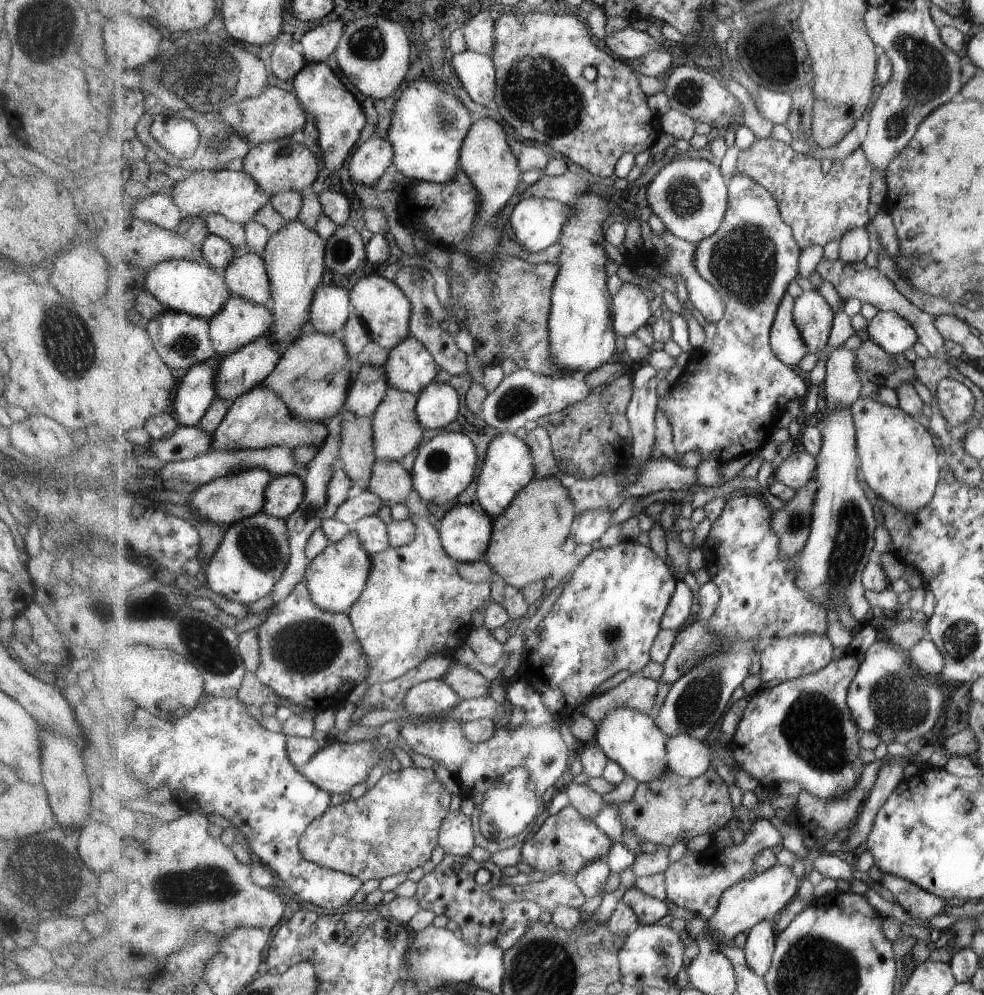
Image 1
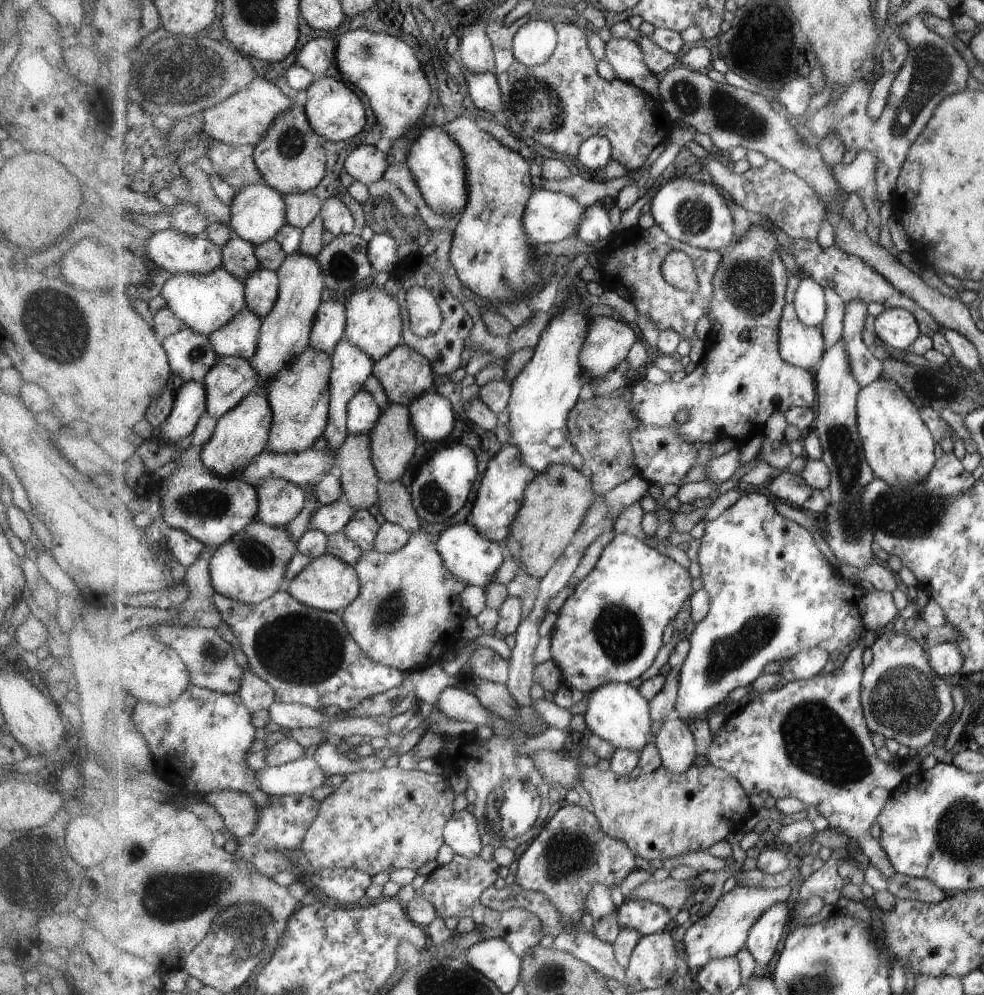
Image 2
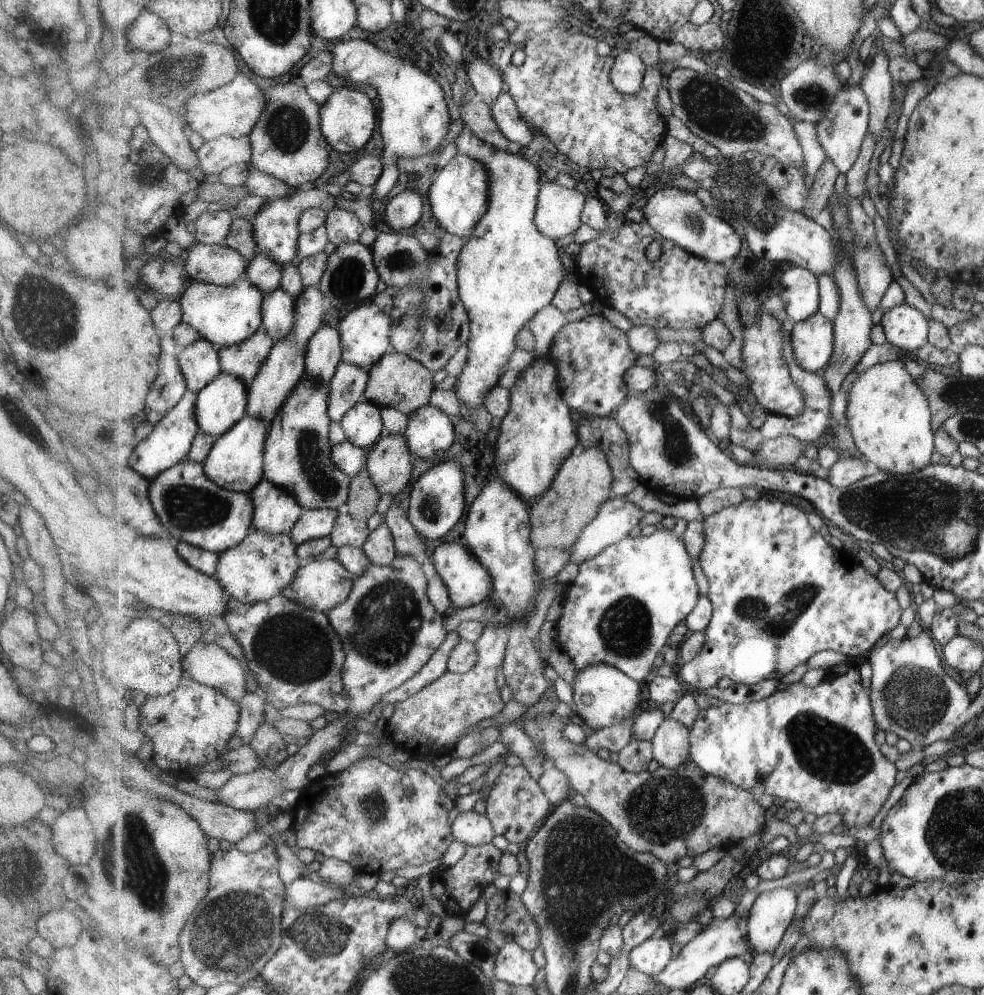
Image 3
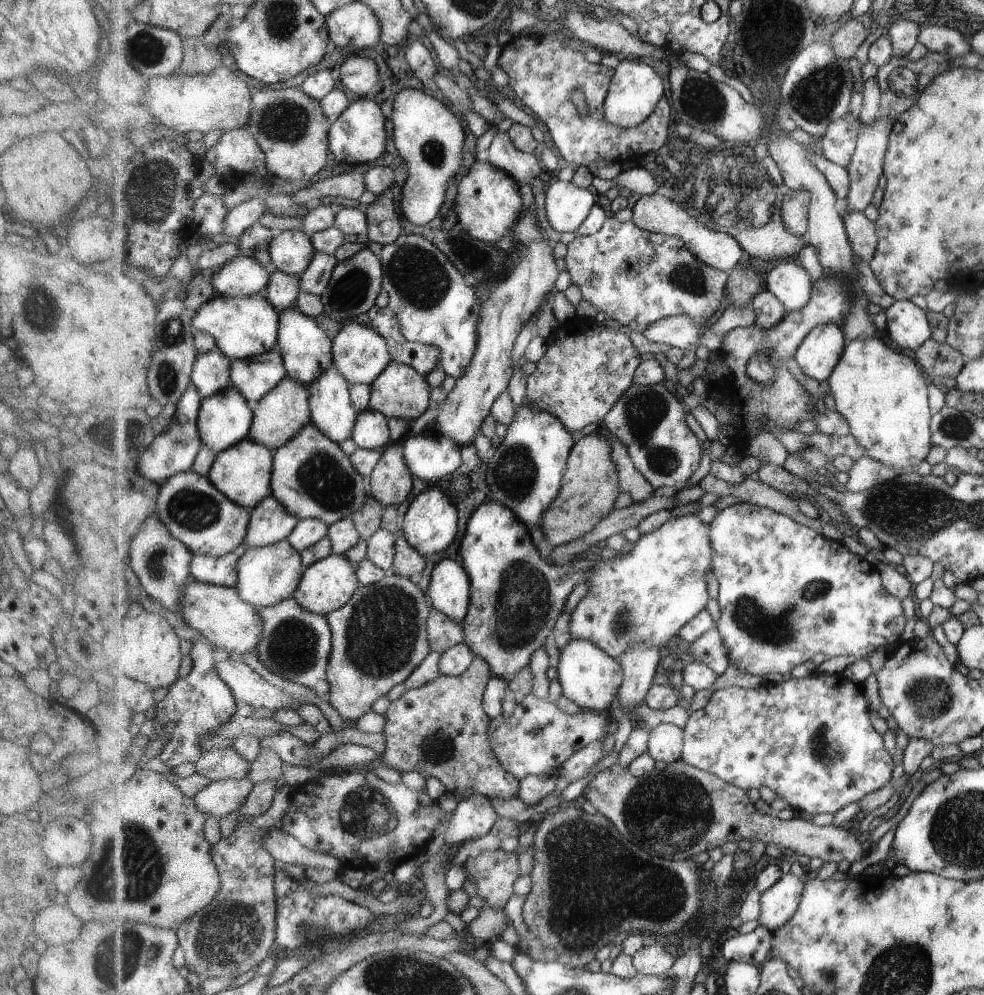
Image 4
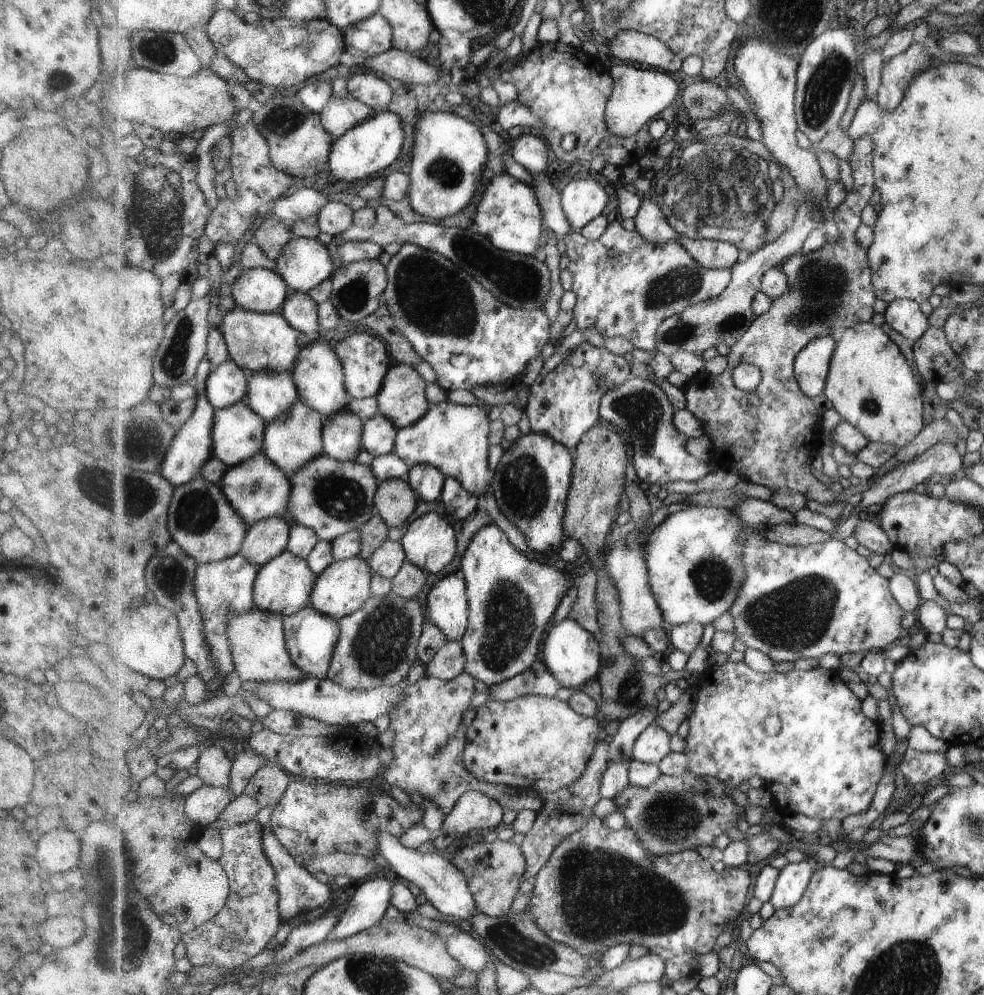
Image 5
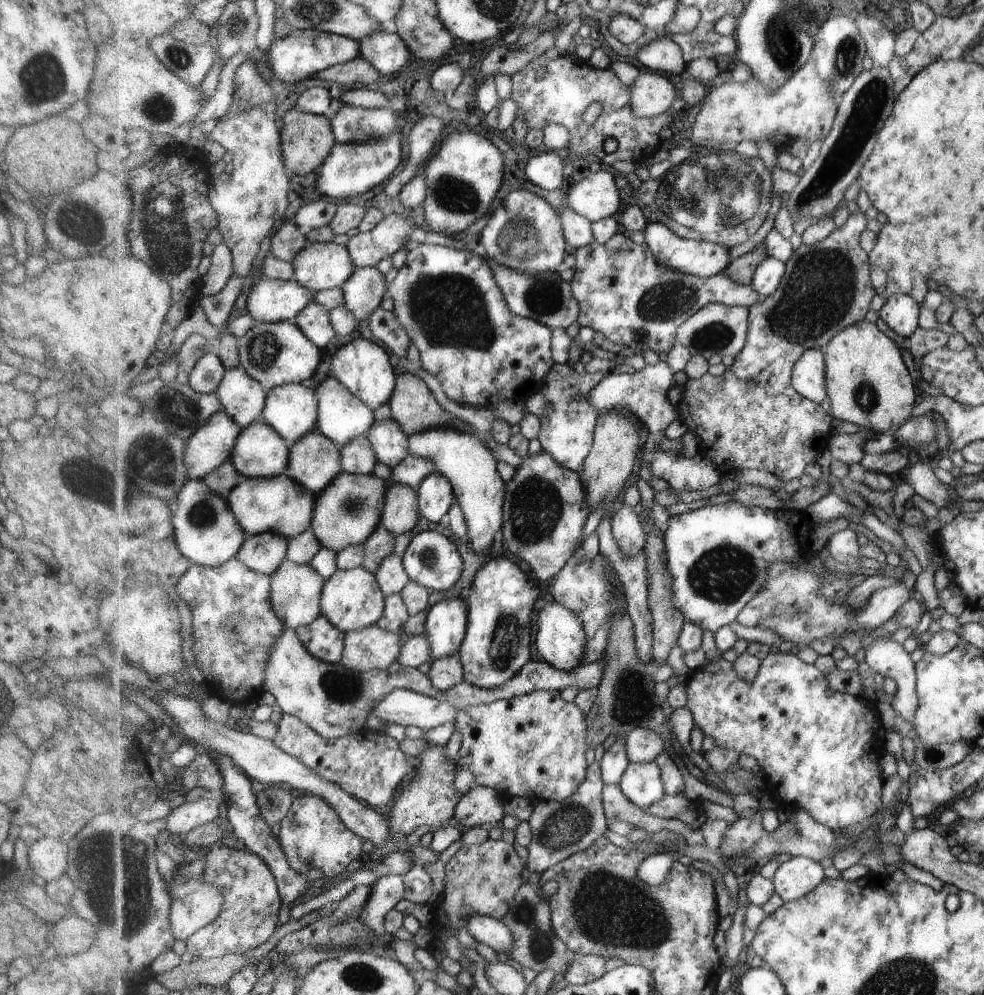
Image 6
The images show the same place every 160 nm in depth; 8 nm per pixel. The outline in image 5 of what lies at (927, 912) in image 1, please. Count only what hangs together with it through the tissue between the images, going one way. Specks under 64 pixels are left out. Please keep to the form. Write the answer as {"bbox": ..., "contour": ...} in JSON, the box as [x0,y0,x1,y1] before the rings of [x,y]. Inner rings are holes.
{"bbox":[683,661,889,821],"contour":[[[743,661],[739,663],[725,662],[721,665],[712,663],[711,666],[703,670],[692,697],[694,708],[688,717],[690,727],[684,739],[686,748],[683,751],[683,754],[688,757],[688,769],[691,772],[718,778],[735,788],[745,784],[749,778],[753,778],[756,774],[763,780],[764,786],[769,789],[772,801],[777,804],[780,813],[804,814],[820,821],[828,818],[842,821],[847,816],[859,814],[859,812],[863,812],[863,810],[867,810],[871,806],[873,796],[877,792],[875,788],[879,788],[879,783],[886,773],[889,756],[884,751],[884,746],[881,742],[881,724],[867,718],[863,712],[862,691],[851,684],[845,683],[839,675],[839,671],[816,666],[810,670],[793,669],[785,674],[780,674],[776,671],[759,673],[746,666]]]}

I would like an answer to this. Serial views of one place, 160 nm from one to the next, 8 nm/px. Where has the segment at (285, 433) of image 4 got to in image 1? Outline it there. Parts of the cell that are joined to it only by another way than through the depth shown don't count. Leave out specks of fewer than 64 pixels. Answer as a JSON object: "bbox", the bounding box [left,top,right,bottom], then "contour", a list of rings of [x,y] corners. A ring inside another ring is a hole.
{"bbox":[262,219,325,351],"contour":[[[301,219],[288,221],[287,226],[269,239],[262,254],[270,278],[274,312],[274,326],[269,330],[275,333],[280,342],[280,351],[297,342],[310,328],[310,308],[317,287],[325,276],[325,240],[321,234],[310,229]]]}

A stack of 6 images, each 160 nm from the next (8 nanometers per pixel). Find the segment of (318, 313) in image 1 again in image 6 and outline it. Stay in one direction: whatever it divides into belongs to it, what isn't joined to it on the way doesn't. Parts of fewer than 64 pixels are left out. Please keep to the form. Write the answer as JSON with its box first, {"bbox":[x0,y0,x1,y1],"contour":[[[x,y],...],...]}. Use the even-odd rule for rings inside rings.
{"bbox":[341,436,379,475],"contour":[[[358,436],[341,448],[345,472],[360,475],[373,474],[379,460],[367,436]]]}

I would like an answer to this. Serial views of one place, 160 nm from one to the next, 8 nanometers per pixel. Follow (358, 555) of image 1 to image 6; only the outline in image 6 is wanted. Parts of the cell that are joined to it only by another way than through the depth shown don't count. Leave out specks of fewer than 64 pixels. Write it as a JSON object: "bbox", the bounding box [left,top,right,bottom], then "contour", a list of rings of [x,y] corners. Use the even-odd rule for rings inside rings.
{"bbox":[320,567,385,633],"contour":[[[365,567],[349,570],[337,569],[331,578],[326,580],[320,600],[322,614],[344,633],[358,631],[362,628],[385,621],[385,595],[377,580],[376,573]]]}

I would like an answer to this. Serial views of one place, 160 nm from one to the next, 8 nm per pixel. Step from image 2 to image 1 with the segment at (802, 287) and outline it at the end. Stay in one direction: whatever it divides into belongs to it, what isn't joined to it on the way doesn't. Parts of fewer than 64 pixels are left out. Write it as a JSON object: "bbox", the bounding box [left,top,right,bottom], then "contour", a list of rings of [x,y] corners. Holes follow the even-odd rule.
{"bbox":[794,289,833,355],"contour":[[[816,289],[803,292],[794,306],[794,319],[802,332],[807,355],[819,354],[830,340],[833,308]]]}

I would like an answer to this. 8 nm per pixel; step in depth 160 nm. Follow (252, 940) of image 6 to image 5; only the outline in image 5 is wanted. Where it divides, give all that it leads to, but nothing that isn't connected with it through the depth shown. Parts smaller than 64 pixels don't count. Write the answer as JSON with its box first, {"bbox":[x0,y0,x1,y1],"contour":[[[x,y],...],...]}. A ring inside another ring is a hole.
{"bbox":[182,820,284,972],"contour":[[[255,820],[220,830],[224,853],[218,861],[230,877],[230,897],[215,918],[182,935],[192,967],[213,965],[236,972],[267,948],[284,923],[276,870],[263,840],[265,829],[261,822]]]}

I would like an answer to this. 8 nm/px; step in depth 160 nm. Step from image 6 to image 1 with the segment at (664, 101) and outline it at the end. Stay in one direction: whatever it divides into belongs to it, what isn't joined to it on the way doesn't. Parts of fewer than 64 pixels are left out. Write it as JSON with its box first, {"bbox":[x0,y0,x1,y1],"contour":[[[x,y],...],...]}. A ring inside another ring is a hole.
{"bbox":[604,26,667,61],"contour":[[[629,26],[606,37],[604,45],[611,54],[621,56],[626,61],[643,58],[653,50],[664,51],[667,47],[667,43],[655,42],[646,31]]]}

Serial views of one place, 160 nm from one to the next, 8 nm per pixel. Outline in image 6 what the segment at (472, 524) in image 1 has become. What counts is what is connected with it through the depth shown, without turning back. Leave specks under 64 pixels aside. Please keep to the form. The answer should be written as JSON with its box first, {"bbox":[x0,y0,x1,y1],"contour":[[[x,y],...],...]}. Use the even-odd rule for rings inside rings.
{"bbox":[425,593,470,661],"contour":[[[466,593],[437,601],[426,614],[425,633],[429,635],[433,661],[461,653],[466,639],[470,606]]]}

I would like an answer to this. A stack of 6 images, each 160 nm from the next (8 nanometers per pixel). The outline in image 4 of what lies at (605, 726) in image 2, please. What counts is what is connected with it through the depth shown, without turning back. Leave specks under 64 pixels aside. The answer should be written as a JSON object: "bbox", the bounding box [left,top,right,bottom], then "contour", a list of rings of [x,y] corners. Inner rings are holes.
{"bbox":[558,638,625,714],"contour":[[[570,638],[559,655],[558,680],[562,694],[575,702],[580,709],[610,714],[609,708],[613,700],[618,698],[625,679],[622,664],[594,642]]]}

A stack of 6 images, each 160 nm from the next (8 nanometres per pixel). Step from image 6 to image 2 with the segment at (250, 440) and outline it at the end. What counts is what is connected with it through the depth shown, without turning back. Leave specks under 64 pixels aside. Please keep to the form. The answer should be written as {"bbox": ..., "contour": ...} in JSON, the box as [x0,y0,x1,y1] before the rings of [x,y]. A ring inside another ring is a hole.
{"bbox":[203,357,260,420],"contour":[[[219,357],[203,381],[206,410],[218,420],[233,410],[260,386],[260,376],[251,359]]]}

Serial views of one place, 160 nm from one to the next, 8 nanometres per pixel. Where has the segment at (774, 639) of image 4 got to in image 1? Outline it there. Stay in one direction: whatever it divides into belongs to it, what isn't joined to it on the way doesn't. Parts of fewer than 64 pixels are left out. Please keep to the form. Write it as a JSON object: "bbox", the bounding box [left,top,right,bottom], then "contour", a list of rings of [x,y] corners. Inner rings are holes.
{"bbox":[654,494,827,741],"contour":[[[736,494],[731,500],[728,500],[722,514],[719,518],[714,519],[714,523],[711,525],[710,532],[701,547],[701,551],[703,552],[703,558],[705,560],[705,567],[709,574],[710,580],[715,581],[721,589],[722,599],[719,604],[715,608],[715,612],[713,612],[713,616],[711,616],[710,620],[710,631],[714,632],[724,644],[722,650],[708,657],[707,660],[702,661],[702,663],[695,667],[688,675],[682,676],[675,684],[672,684],[670,690],[662,704],[658,715],[654,718],[654,721],[658,724],[658,727],[666,734],[667,738],[674,737],[677,735],[689,735],[693,738],[699,739],[700,741],[710,739],[710,737],[715,733],[719,724],[726,714],[726,709],[730,707],[732,703],[733,693],[745,682],[745,678],[749,676],[749,668],[751,668],[751,664],[753,662],[757,662],[760,660],[761,650],[764,648],[765,644],[773,640],[775,637],[788,637],[791,635],[796,635],[799,633],[819,633],[820,635],[826,635],[827,632],[827,611],[821,607],[817,606],[810,596],[808,592],[802,591],[795,582],[796,576],[798,575],[797,561],[792,559],[791,561],[782,561],[780,559],[780,538],[776,534],[776,532],[771,530],[771,523],[773,522],[772,518],[774,515],[772,514],[773,510],[771,508],[767,508],[759,498],[755,498],[755,496],[751,494],[741,495]]]}

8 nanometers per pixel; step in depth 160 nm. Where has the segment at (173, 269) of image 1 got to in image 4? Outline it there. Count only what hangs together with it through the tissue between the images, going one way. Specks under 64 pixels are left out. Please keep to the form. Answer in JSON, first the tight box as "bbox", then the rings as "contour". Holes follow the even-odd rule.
{"bbox":[192,293,280,361],"contour":[[[264,293],[242,297],[218,296],[207,300],[200,306],[198,313],[192,320],[195,331],[203,331],[210,334],[217,341],[218,349],[230,357],[232,361],[255,358],[264,352],[274,349],[278,345],[280,329],[279,310],[266,299]]]}

